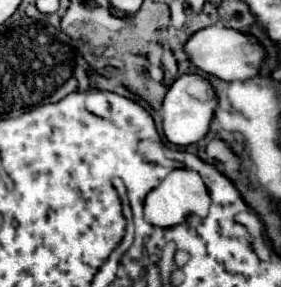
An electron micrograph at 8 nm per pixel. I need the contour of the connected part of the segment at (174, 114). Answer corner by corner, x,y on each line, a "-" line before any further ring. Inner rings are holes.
183,75
179,77
165,95
163,101
163,133
171,145
187,147
203,139
209,131
213,111
217,107
217,95
213,87
199,75

